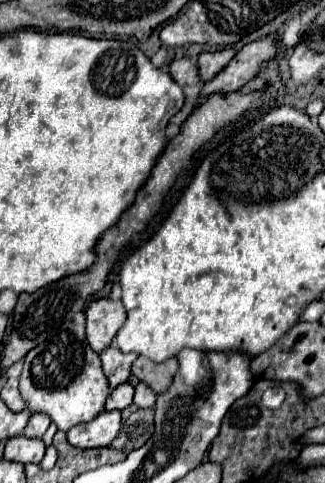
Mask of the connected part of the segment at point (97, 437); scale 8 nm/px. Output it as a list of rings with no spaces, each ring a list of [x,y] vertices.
[[[102,411],[88,423],[74,425],[66,437],[72,447],[94,449],[106,447],[120,431],[120,411]]]

